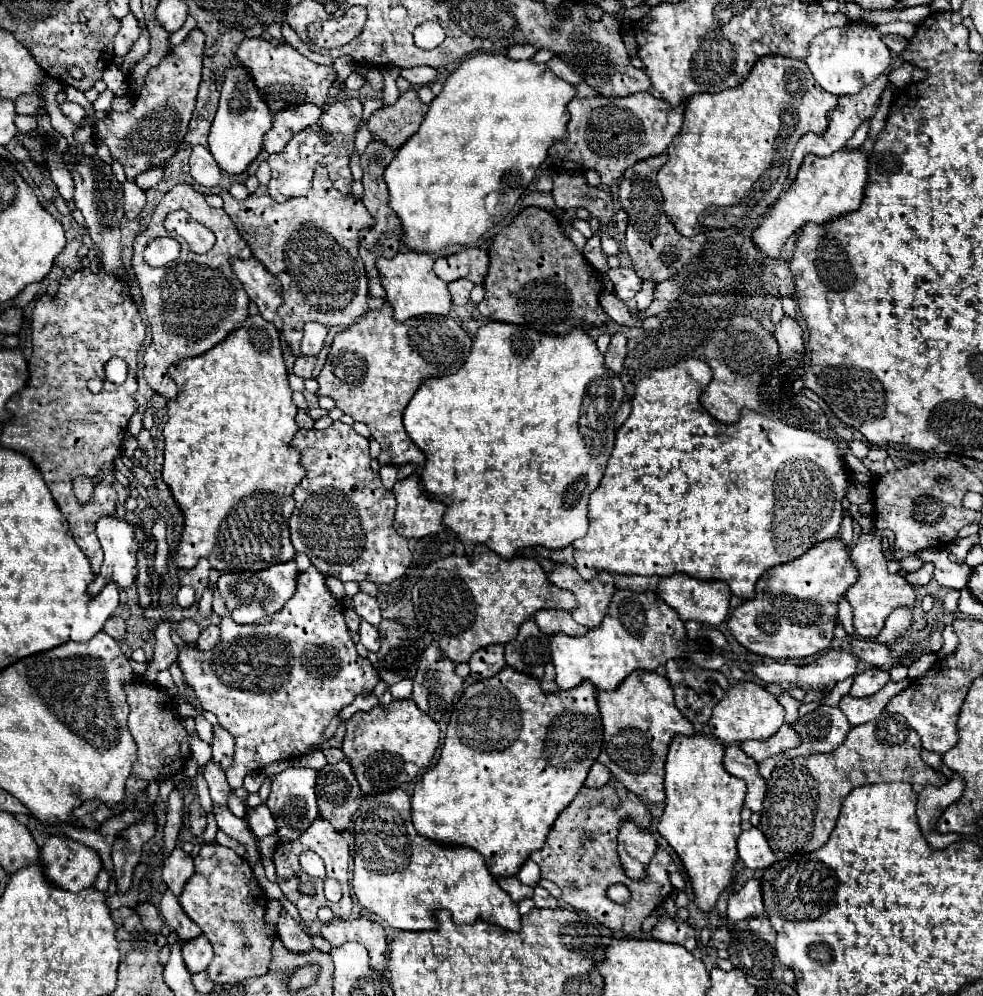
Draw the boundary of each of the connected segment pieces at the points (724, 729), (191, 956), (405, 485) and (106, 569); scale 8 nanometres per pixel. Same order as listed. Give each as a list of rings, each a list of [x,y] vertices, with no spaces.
[[[739,681],[731,685],[725,697],[715,705],[709,719],[709,729],[719,741],[725,741],[725,745],[741,743],[745,739],[767,739],[783,725],[783,715],[783,707],[775,699],[775,695],[765,691],[765,687],[751,681]]]
[[[199,935],[193,941],[185,941],[183,943],[183,959],[191,973],[205,971],[213,959],[213,947],[209,945],[209,939],[205,935]]]
[[[413,473],[393,487],[395,499],[397,499],[397,511],[395,511],[395,529],[399,535],[411,539],[421,539],[423,535],[441,533],[445,531],[443,515],[445,515],[445,503],[433,501],[423,493],[419,475]]]
[[[119,515],[101,517],[97,521],[97,537],[101,541],[105,561],[101,567],[101,575],[93,579],[89,585],[89,595],[97,595],[103,585],[111,579],[121,589],[127,589],[137,577],[137,539],[135,539],[135,525],[127,523]]]

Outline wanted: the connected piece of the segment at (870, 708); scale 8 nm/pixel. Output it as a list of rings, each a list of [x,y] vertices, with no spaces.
[[[901,679],[901,681],[889,681],[881,691],[877,691],[871,697],[863,697],[863,699],[855,699],[851,695],[843,695],[839,701],[839,709],[845,713],[845,717],[849,719],[849,723],[861,725],[867,721],[873,721],[887,705],[887,701],[891,697],[895,697],[897,693],[901,693],[905,687],[909,685],[909,679]]]

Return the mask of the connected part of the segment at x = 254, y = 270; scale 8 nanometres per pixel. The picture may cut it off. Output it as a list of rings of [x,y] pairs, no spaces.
[[[233,259],[231,261],[233,273],[243,283],[243,289],[247,291],[249,299],[257,303],[259,313],[263,319],[271,321],[281,331],[281,317],[277,313],[277,307],[283,303],[283,297],[279,295],[279,279],[267,271],[257,259]]]

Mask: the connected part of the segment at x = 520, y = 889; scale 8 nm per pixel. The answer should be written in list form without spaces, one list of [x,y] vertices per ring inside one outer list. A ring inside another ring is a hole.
[[[497,877],[497,883],[501,885],[501,889],[505,889],[505,891],[509,893],[509,897],[511,897],[515,903],[519,903],[521,899],[533,895],[533,887],[523,885],[517,877]]]

